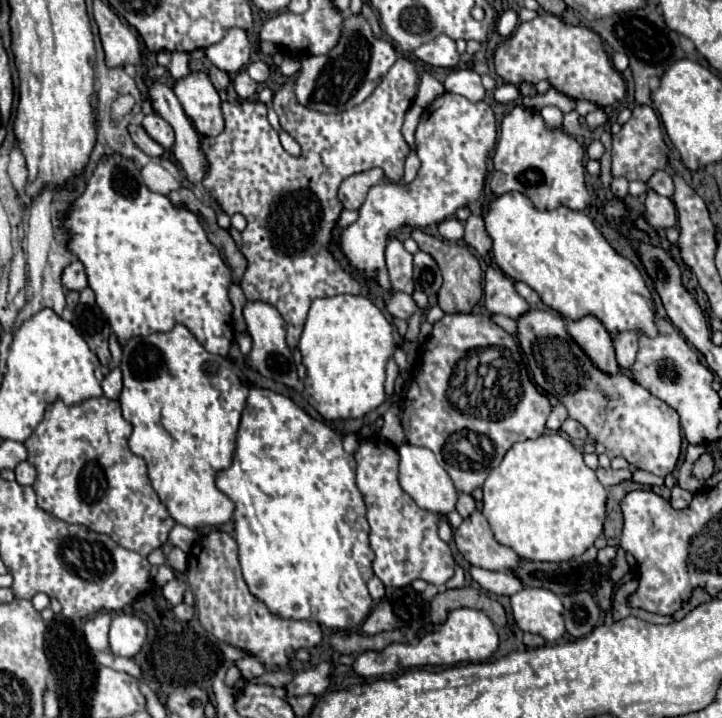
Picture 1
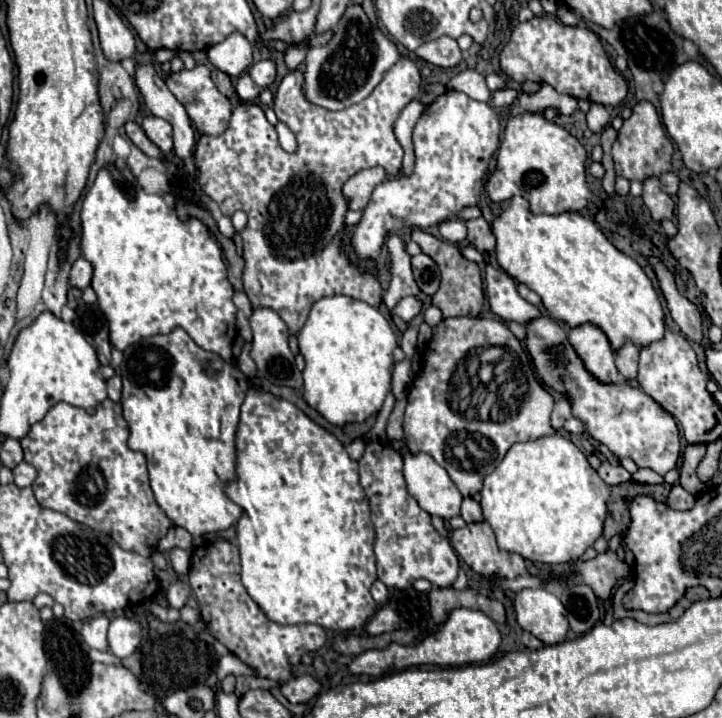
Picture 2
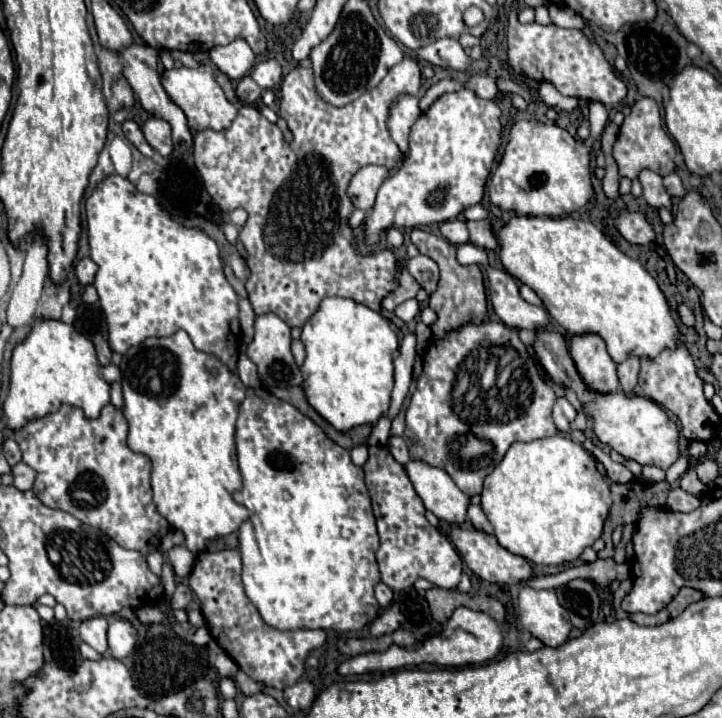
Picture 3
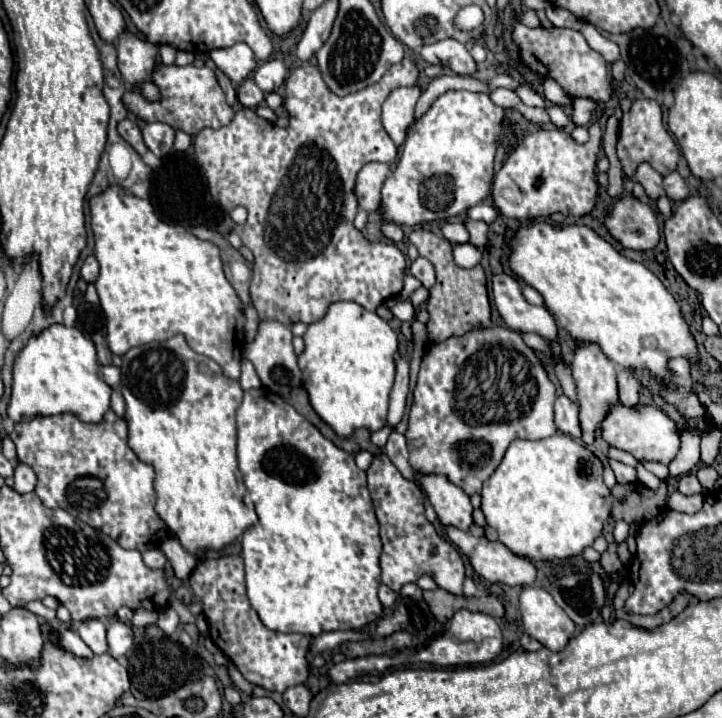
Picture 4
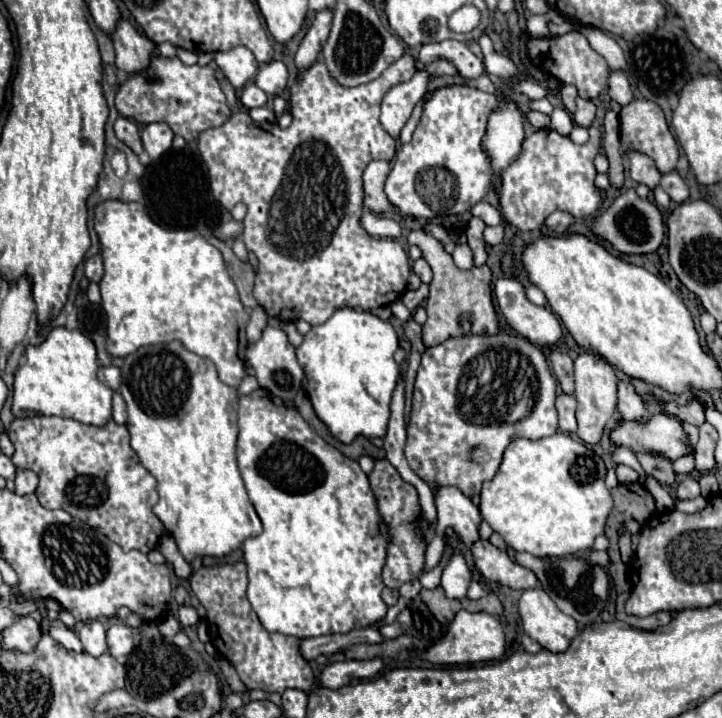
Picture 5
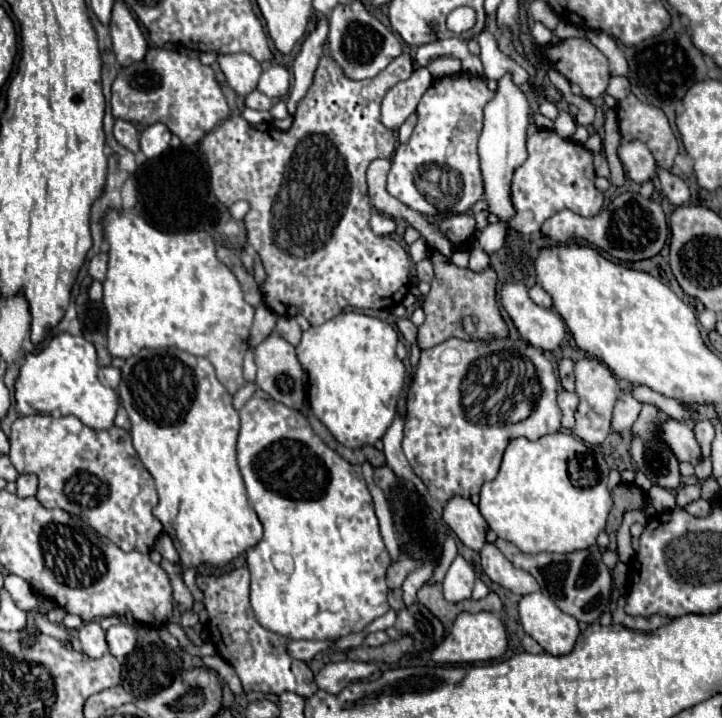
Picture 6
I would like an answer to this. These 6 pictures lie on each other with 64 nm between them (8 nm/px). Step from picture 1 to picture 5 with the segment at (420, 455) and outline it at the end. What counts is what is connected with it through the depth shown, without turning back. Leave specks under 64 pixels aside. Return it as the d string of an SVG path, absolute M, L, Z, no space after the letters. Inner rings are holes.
M438 486L434 490L434 504L438 510L438 528L454 528L468 546L478 540L478 524L482 516L462 490L454 486Z

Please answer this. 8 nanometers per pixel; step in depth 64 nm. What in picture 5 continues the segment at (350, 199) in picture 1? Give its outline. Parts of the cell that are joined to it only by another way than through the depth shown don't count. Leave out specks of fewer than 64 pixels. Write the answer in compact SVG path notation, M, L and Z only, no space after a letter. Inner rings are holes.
M376 160L370 162L364 170L364 206L374 214L390 212L392 206L384 194L384 182L390 172L390 164Z

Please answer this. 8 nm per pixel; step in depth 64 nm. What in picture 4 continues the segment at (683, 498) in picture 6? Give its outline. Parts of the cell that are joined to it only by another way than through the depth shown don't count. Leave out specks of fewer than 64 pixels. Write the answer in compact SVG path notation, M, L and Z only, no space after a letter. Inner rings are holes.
M686 474L686 476L682 476L680 478L680 482L678 482L678 490L682 492L682 494L702 494L704 490L702 490L702 486L700 486L700 482L698 482L698 478L694 476L694 474Z

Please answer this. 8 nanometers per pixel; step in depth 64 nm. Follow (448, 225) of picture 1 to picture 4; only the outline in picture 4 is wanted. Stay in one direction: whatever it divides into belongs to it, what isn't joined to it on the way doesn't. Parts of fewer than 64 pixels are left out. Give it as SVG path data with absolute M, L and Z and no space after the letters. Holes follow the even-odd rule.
M444 222L442 224L442 234L452 242L452 244L464 244L468 242L468 230L462 222Z

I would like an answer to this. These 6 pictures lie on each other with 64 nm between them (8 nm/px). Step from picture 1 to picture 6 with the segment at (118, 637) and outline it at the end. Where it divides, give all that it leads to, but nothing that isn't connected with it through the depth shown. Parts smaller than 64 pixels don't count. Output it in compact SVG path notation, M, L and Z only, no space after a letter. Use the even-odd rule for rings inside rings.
M128 624L110 626L106 630L106 642L110 646L110 654L123 664L136 648L136 630Z

